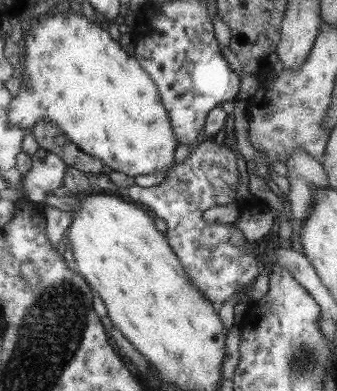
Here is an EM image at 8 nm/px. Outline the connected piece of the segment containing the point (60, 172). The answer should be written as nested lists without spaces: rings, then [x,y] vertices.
[[[39,147],[30,159],[32,167],[23,176],[21,193],[26,195],[26,200],[43,204],[46,195],[61,192],[67,165],[56,155]]]

